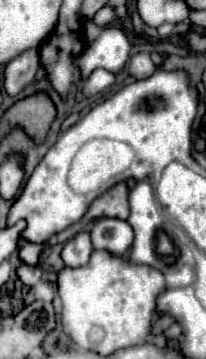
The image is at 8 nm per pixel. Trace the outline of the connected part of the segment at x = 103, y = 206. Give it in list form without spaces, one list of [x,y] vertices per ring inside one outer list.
[[[121,181],[117,185],[113,185],[111,189],[107,189],[101,197],[97,197],[87,215],[79,221],[79,227],[85,225],[87,221],[91,219],[97,219],[97,217],[117,217],[117,219],[127,219],[129,217],[129,203],[127,203],[127,183]]]

